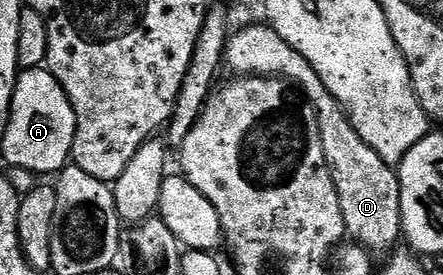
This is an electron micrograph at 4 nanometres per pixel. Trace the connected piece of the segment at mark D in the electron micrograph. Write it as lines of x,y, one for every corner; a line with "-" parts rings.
251,24
235,34
227,41
226,71
235,72
231,74
239,78
265,76
299,84
319,123
321,150
325,150
325,158
333,174
333,186
337,186
346,235
372,254
390,253
400,243
403,230
398,171
386,164
381,154
377,154
377,150
373,150
361,134
357,134
341,102
337,102
337,98
329,92
329,86
321,82
317,70
313,70
313,66
309,66
309,62
305,62
305,58
301,58
301,54
297,54
297,50
293,50
293,46
289,46
289,42
285,42
285,38
281,38
281,34
277,34
270,24

